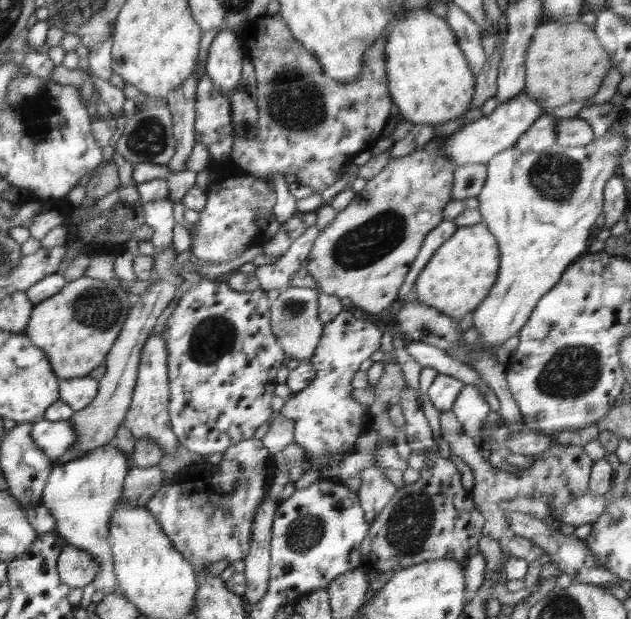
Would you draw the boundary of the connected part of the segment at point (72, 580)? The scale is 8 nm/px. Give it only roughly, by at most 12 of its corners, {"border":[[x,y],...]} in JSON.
{"border":[[69,545],[56,565],[61,582],[85,588],[101,571],[93,555]]}

